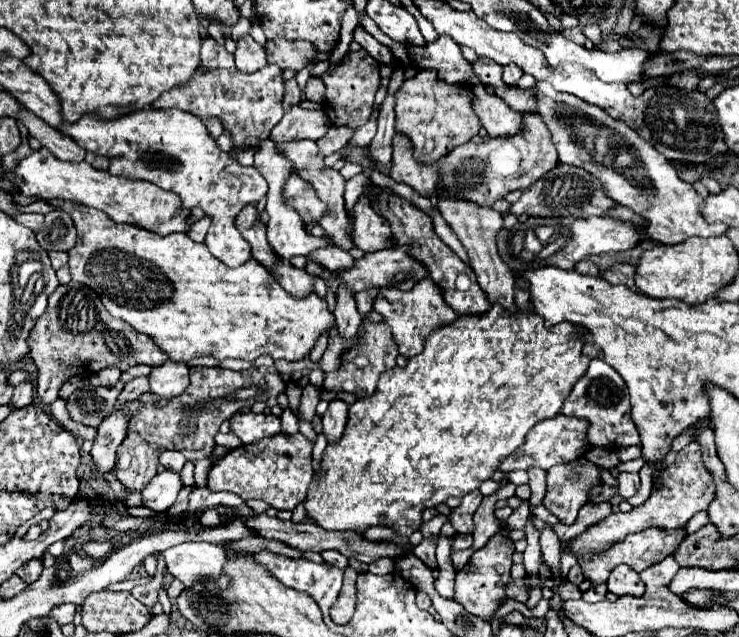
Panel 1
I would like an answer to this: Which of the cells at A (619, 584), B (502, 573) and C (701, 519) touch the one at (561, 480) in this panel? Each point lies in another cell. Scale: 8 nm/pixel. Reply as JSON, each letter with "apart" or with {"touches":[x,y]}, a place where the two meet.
{"A":"apart","B":"apart","C":"apart"}

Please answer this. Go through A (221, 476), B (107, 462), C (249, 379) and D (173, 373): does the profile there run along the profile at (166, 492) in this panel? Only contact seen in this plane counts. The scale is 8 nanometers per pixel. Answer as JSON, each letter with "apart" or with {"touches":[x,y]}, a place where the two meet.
{"A":"apart","B":"apart","C":{"touches":[148,482]},"D":"apart"}

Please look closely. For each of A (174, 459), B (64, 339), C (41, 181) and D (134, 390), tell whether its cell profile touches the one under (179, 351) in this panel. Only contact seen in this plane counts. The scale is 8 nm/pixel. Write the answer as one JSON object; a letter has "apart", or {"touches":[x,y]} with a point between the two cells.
{"A":"apart","B":{"touches":[122,319]},"C":{"touches":[116,220]},"D":"apart"}

